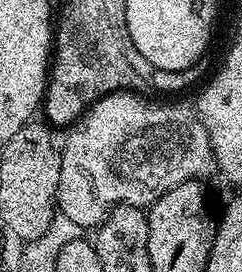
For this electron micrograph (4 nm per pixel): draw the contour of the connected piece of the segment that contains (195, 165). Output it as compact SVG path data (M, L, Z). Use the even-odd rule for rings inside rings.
M112 92L111 95L105 96L97 101L84 116L80 117L76 127L68 133L68 135L70 134L69 141L63 144L63 147L60 149L61 169L59 170L57 208L59 209L60 215L66 216L71 222L75 222L78 229L96 229L97 225L101 224L118 204L130 204L136 208L145 208L155 203L163 194L167 194L167 190L171 190L175 186L179 186L188 180L201 180L205 178L205 175L207 175L209 171L214 171L215 161L213 159L211 138L207 134L205 123L201 121L196 111L194 111L192 107L180 108L177 104L148 104L145 99L146 97L144 95L134 94L132 92Z

